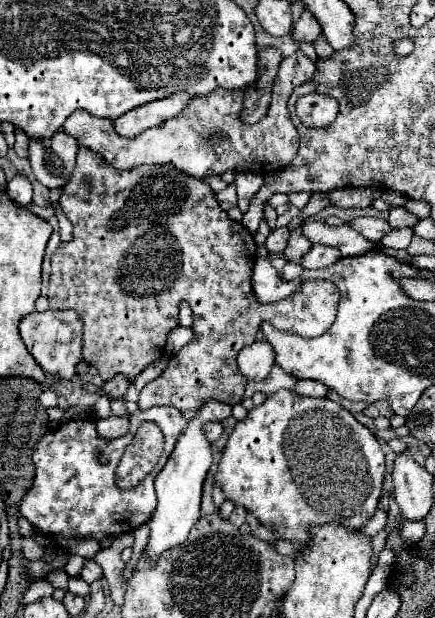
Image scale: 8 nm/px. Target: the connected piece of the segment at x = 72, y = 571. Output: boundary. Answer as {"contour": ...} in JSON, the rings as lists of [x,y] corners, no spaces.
{"contour":[[[71,555],[64,570],[69,576],[78,576],[86,561],[87,559],[79,555]]]}

